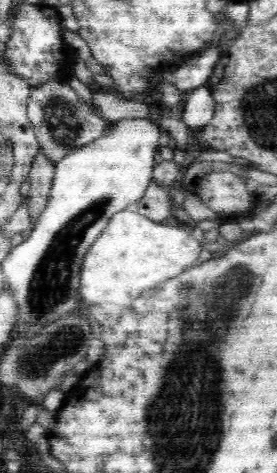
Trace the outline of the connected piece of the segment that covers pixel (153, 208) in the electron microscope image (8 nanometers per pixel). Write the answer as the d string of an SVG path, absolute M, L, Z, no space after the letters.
M152 179L148 183L144 195L136 203L137 211L154 223L164 223L166 219L174 214L174 209L170 205L170 198L168 198L169 190L169 187L160 187Z

